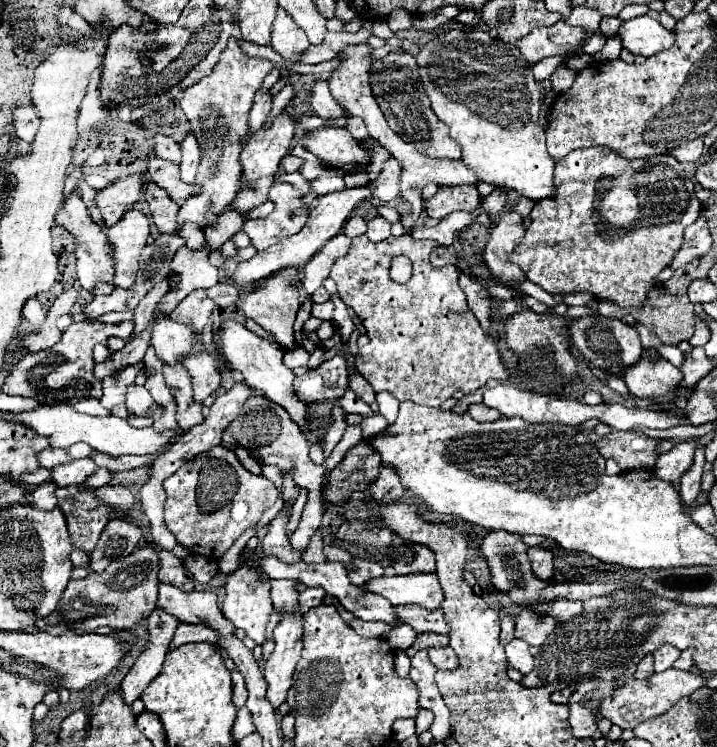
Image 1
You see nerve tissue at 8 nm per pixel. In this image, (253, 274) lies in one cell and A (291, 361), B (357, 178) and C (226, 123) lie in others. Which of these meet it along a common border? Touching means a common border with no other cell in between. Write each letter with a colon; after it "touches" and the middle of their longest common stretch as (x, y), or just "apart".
A: apart
B: touches (355, 186)
C: apart

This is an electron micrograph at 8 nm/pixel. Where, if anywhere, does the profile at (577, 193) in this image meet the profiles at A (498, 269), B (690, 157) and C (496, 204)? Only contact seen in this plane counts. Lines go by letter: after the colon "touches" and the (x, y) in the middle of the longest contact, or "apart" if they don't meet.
A: touches (516, 263)
B: touches (675, 158)
C: apart

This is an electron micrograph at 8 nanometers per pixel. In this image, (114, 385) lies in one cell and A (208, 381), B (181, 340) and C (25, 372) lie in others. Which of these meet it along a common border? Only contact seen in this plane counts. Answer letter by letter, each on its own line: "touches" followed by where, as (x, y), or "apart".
A: apart
B: apart
C: touches (102, 390)

